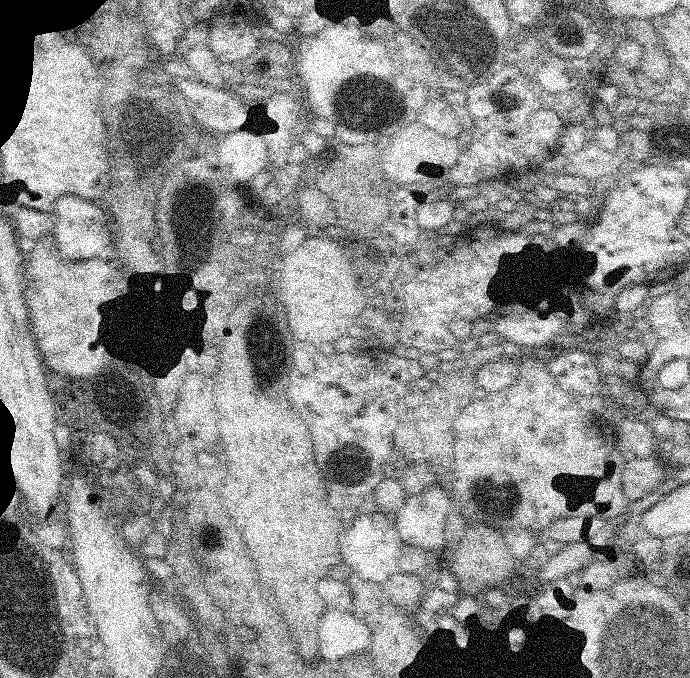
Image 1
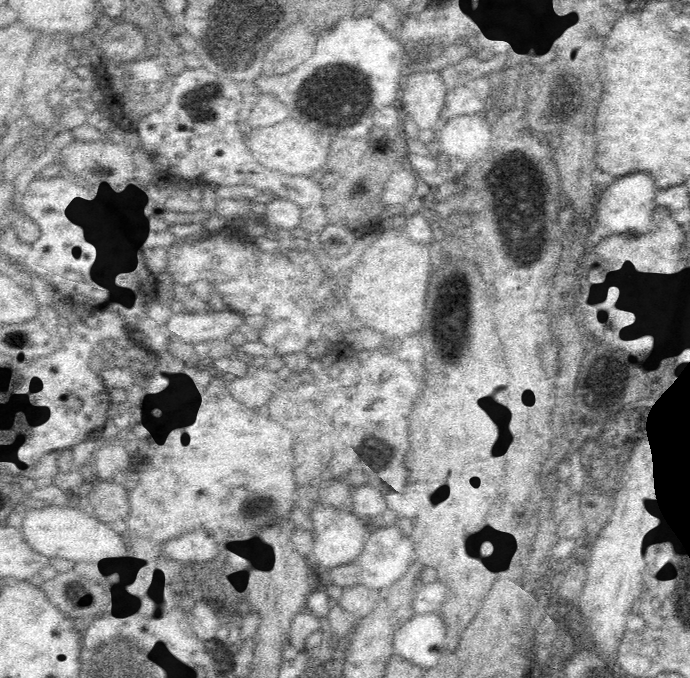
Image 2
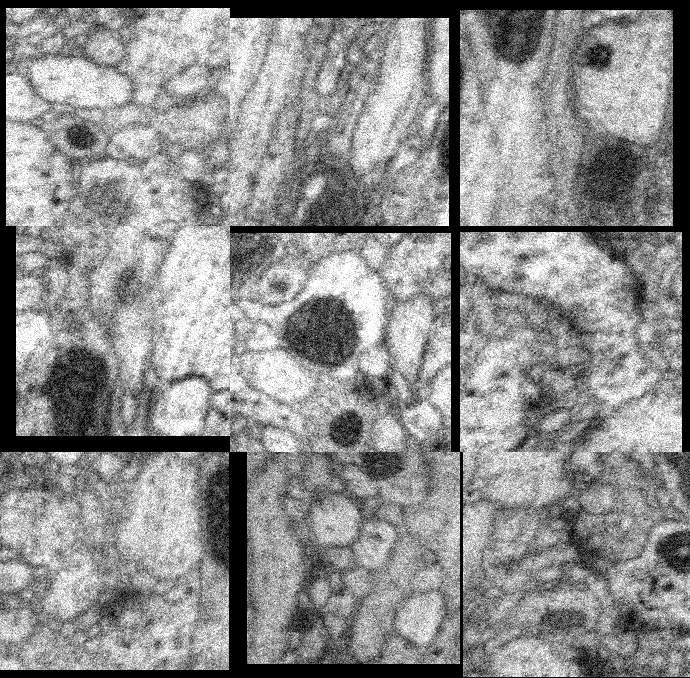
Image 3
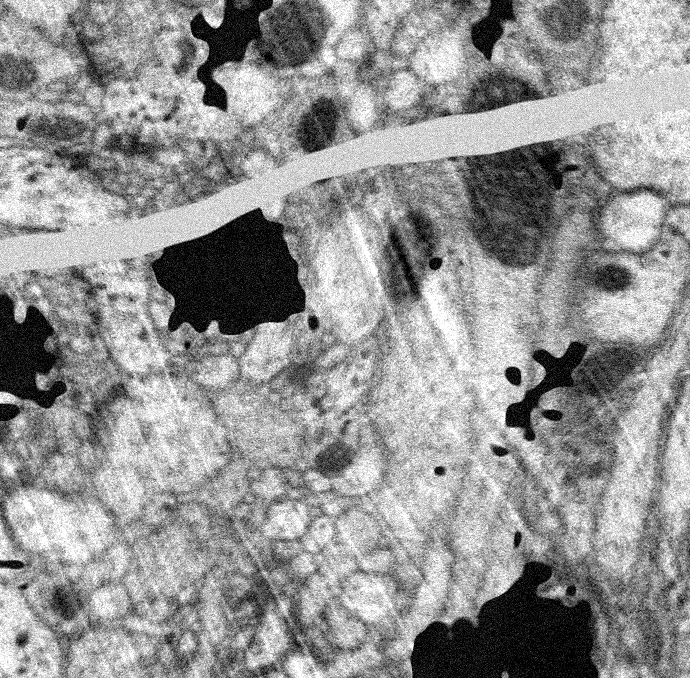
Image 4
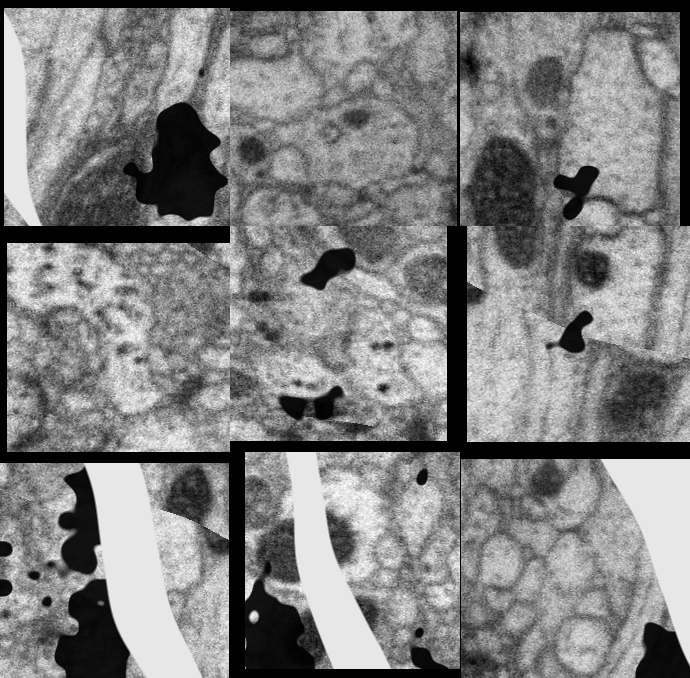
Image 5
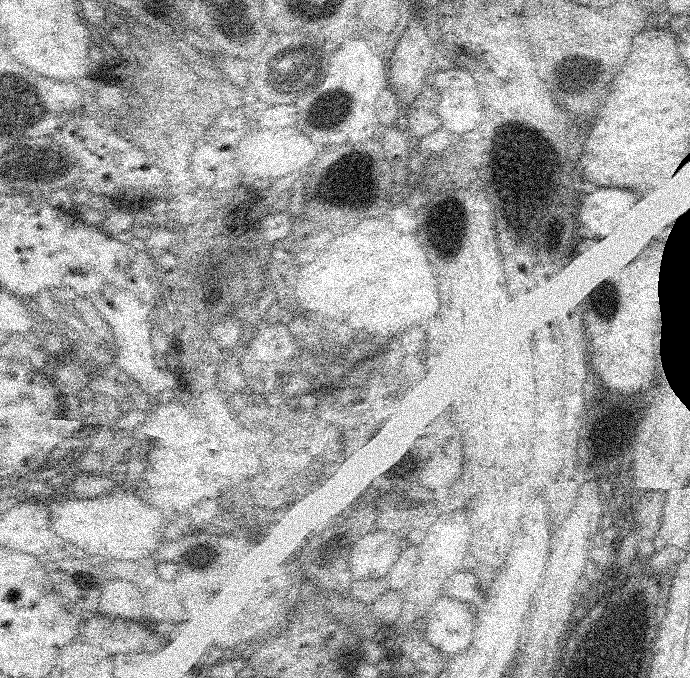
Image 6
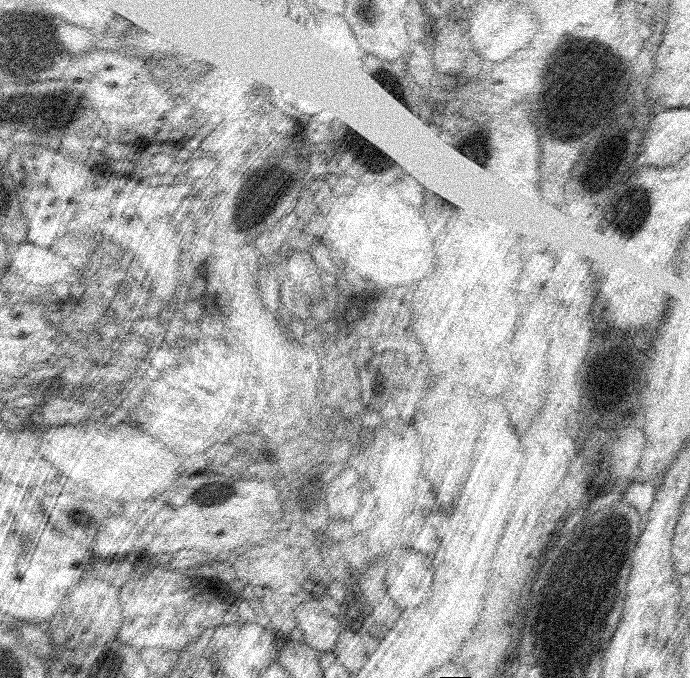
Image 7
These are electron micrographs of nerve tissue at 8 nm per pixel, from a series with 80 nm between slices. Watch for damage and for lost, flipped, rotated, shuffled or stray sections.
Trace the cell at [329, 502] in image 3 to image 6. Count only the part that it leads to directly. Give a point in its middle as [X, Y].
[376, 552]

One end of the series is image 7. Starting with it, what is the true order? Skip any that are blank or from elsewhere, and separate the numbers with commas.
7, 6, 5, 4, 3, 2, 1

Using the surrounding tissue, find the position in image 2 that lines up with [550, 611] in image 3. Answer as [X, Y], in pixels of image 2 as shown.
[80, 160]

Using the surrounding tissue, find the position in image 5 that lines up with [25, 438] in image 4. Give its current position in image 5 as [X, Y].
[237, 21]

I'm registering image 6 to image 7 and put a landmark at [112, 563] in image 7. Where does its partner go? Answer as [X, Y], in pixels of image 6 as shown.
[111, 626]

